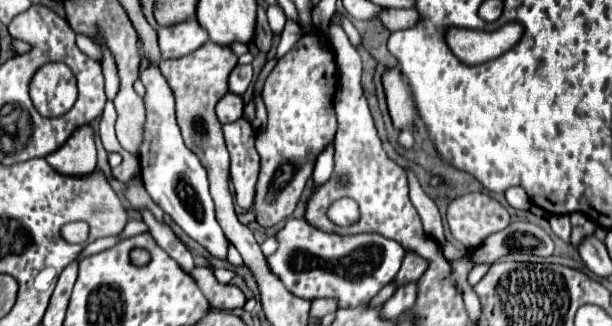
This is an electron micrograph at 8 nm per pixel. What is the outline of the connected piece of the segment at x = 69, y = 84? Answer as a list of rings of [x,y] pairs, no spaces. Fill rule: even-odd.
[[[49,63],[35,71],[29,95],[43,117],[61,117],[77,101],[77,81],[65,63]]]

